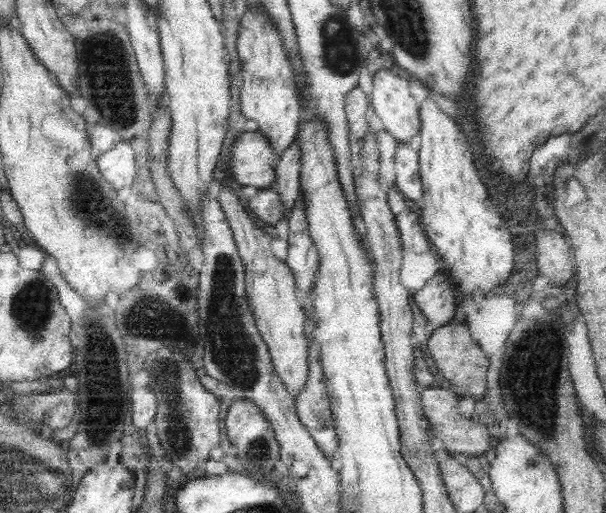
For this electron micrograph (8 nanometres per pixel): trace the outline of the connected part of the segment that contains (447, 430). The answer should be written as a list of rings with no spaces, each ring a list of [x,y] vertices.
[[[427,388],[420,392],[421,407],[423,408],[425,417],[427,418],[428,431],[437,440],[443,443],[443,447],[452,453],[458,453],[461,457],[477,457],[486,449],[489,449],[489,432],[485,424],[475,422],[471,418],[464,417],[459,412],[460,398],[454,390],[444,388]]]

